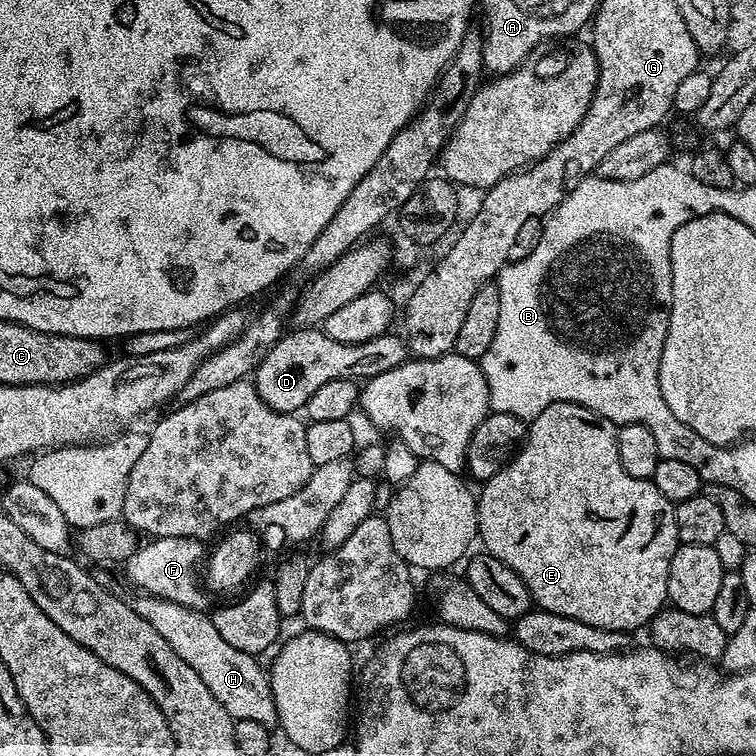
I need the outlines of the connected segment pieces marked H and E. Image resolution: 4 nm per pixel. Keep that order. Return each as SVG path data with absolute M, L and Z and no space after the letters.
M136 594L136 597L131 597L130 603L139 616L146 618L146 622L150 622L150 626L154 626L166 642L170 642L174 654L178 654L178 658L182 658L182 662L186 662L186 666L190 666L190 670L206 682L210 694L222 702L222 710L226 710L233 721L249 720L269 726L277 723L269 673L260 669L261 661L257 657L249 652L234 650L230 642L225 642L207 611L187 608L178 602L147 594Z
M554 402L538 414L538 418L530 421L526 428L526 435L519 445L516 457L508 465L497 467L495 474L489 480L483 481L482 487L476 496L477 506L477 533L479 543L484 543L483 551L487 555L498 558L522 582L526 582L526 590L530 590L532 603L537 609L562 614L566 618L574 618L578 622L586 622L586 626L598 626L607 632L631 633L632 628L651 625L660 609L669 603L668 579L670 578L670 562L674 558L676 549L680 547L678 538L678 522L676 521L676 505L654 486L651 480L630 478L626 470L622 470L622 462L618 459L617 425L606 418L599 416L581 404L574 402Z

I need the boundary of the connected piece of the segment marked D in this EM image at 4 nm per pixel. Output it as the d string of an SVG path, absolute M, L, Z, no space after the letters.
M319 327L285 331L270 354L266 354L266 358L262 358L256 367L254 383L258 394L262 402L274 410L299 413L314 390L326 386L326 382L334 382L338 378L350 380L386 374L386 370L394 370L394 366L409 359L407 343L401 337L399 340L392 335L370 338L361 344L347 344L334 342L334 338L330 338Z

